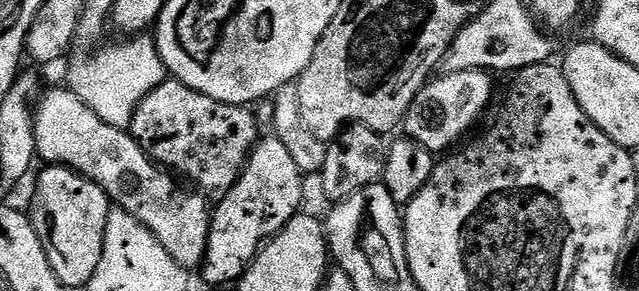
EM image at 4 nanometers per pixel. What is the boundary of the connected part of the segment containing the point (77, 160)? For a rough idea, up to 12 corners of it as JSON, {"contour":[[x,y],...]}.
{"contour":[[73,90],[33,111],[37,158],[99,184],[184,270],[210,203]]}

